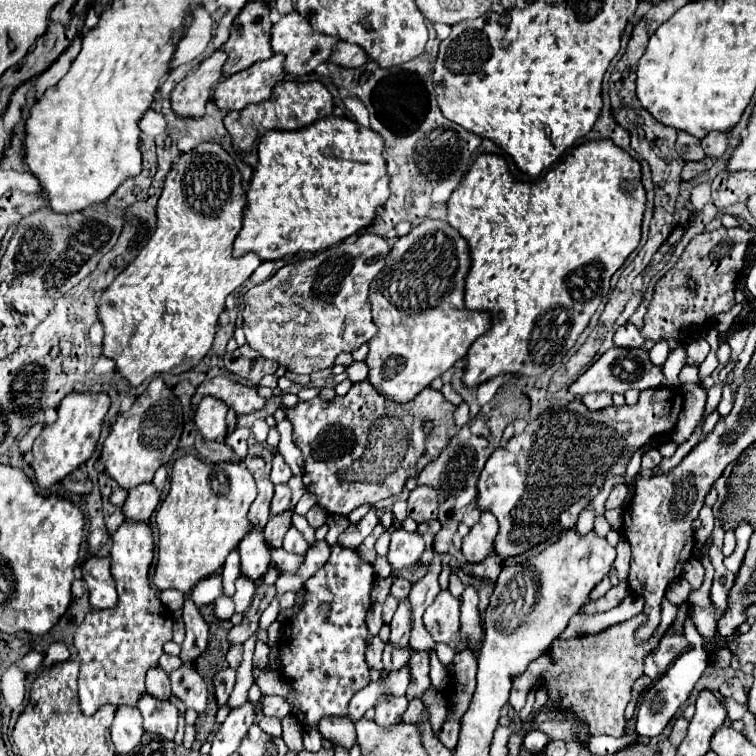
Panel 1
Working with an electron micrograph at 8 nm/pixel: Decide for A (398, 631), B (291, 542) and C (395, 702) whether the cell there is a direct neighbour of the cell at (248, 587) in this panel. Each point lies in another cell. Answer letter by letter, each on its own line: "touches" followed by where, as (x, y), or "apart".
A: apart
B: apart
C: apart

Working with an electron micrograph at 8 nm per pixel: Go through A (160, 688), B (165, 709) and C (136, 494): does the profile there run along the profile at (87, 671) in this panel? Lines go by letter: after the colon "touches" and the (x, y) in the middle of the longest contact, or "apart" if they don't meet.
A: touches (146, 674)
B: touches (140, 698)
C: touches (135, 522)

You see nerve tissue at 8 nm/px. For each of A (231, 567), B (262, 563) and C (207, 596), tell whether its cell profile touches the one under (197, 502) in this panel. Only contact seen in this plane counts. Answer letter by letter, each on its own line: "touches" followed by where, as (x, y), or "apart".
A: touches (225, 560)
B: touches (244, 537)
C: touches (200, 580)

